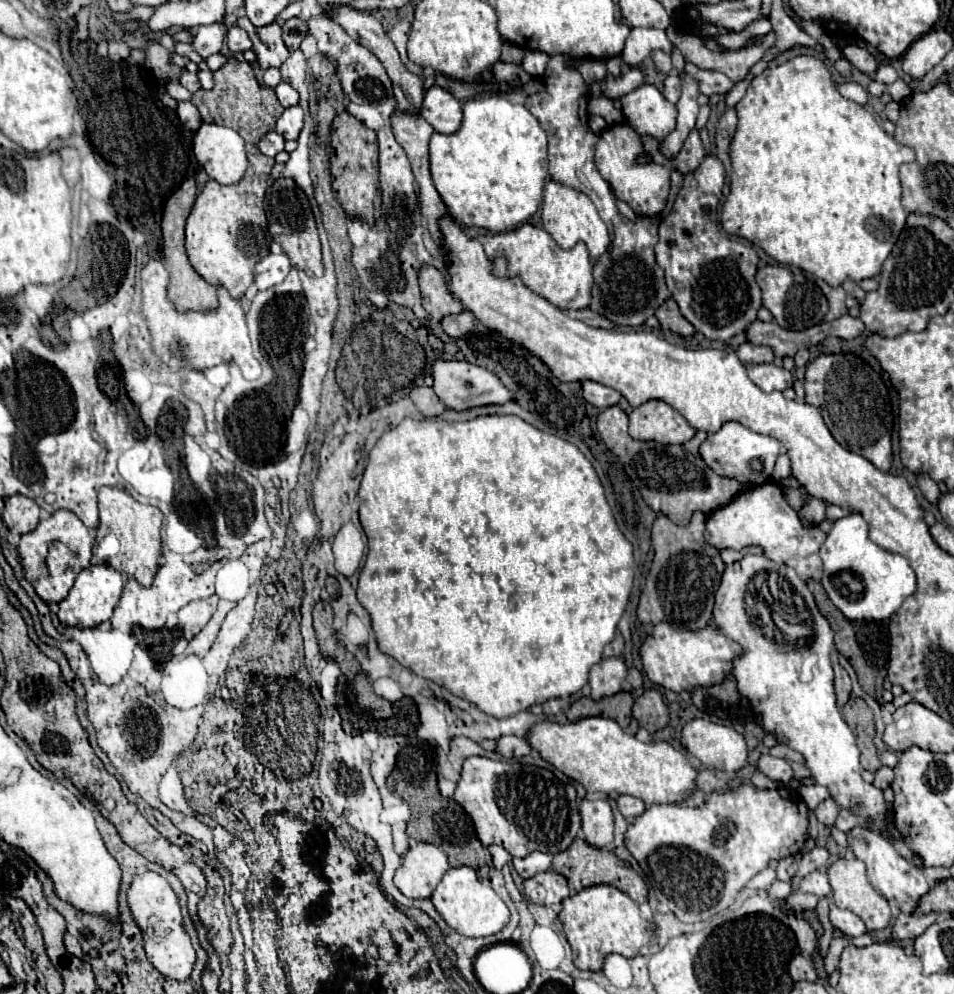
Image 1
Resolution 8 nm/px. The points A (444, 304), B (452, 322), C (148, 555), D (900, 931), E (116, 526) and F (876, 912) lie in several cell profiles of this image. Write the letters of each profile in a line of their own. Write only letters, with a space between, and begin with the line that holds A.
A
B
C E
D
F

